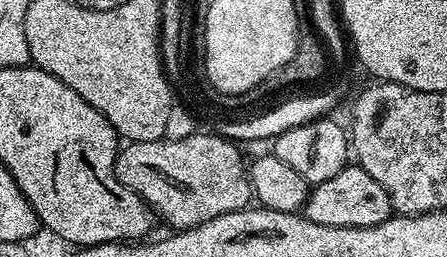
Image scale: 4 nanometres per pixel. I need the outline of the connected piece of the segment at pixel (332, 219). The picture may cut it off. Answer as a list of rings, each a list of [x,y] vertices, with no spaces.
[[[346,165],[335,177],[327,177],[327,181],[316,184],[309,192],[309,200],[304,205],[303,214],[306,219],[319,225],[335,225],[336,227],[370,227],[387,221],[394,214],[391,197],[371,173],[367,173],[359,165]]]

